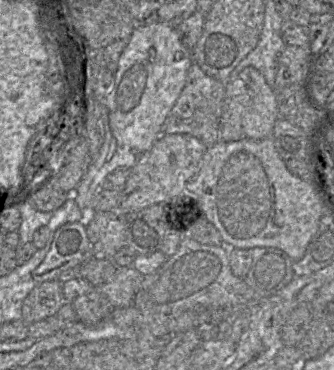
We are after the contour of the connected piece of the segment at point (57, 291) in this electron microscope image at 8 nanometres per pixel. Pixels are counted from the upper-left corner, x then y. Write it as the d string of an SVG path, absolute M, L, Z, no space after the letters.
M58 280L42 282L24 299L21 320L27 325L39 322L54 315L65 303L62 283Z

